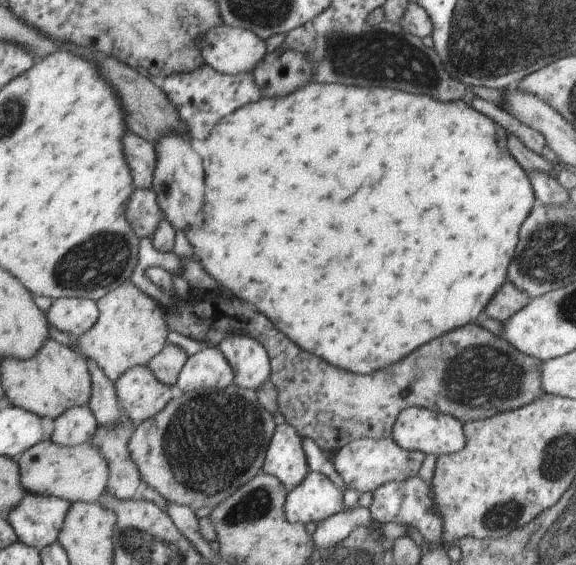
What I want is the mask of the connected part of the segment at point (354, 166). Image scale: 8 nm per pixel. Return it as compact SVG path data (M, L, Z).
M309 82L305 87L300 87L284 97L274 99L260 98L254 103L242 106L240 109L228 114L221 122L215 124L207 138L202 141L193 139L193 146L197 146L197 154L201 154L201 158L205 158L205 167L209 167L209 172L207 172L209 190L205 190L205 214L203 214L205 226L201 224L199 227L189 227L189 230L185 231L184 235L191 246L193 246L194 256L197 258L200 266L213 280L216 280L218 286L223 286L237 299L253 304L254 310L264 314L278 331L282 331L298 347L303 348L312 355L325 359L333 366L341 367L343 370L353 371L360 375L369 374L395 364L403 357L407 357L415 348L419 348L421 344L440 337L441 334L471 323L471 320L475 320L483 308L487 308L488 302L492 300L493 296L501 288L501 285L503 285L503 282L505 282L505 270L507 270L507 264L513 258L513 251L518 241L519 227L523 220L527 218L527 215L533 212L533 205L536 204L531 180L516 159L509 154L508 138L509 134L499 124L482 113L475 111L469 104L463 101L440 101L432 96L427 96L427 94L405 94L401 90L373 88L373 86L367 86L367 88L365 86L363 88L361 86L359 88L347 88L347 86L337 83Z

